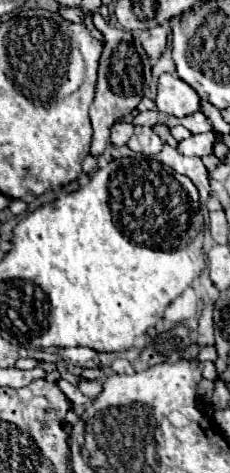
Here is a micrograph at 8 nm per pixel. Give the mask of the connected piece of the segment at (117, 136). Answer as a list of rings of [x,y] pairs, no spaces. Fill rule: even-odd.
[[[116,123],[112,127],[112,135],[110,135],[112,145],[116,145],[116,147],[126,145],[128,139],[130,139],[130,135],[132,135],[132,131],[134,131],[134,125],[132,123]]]

